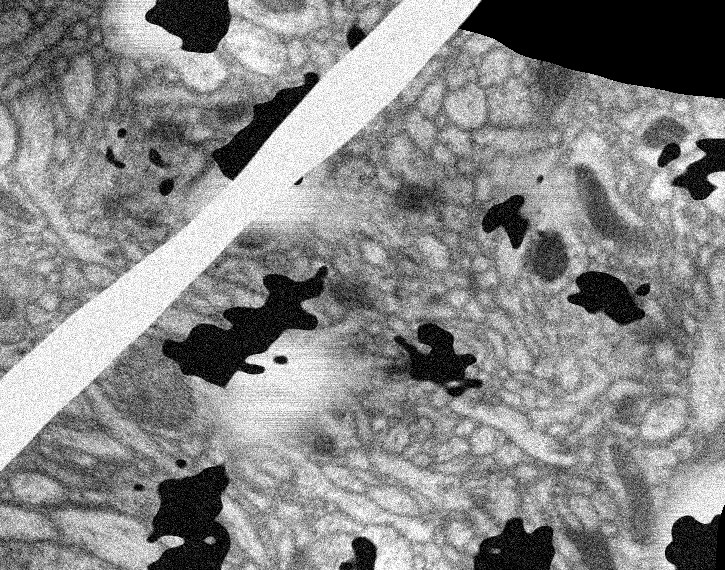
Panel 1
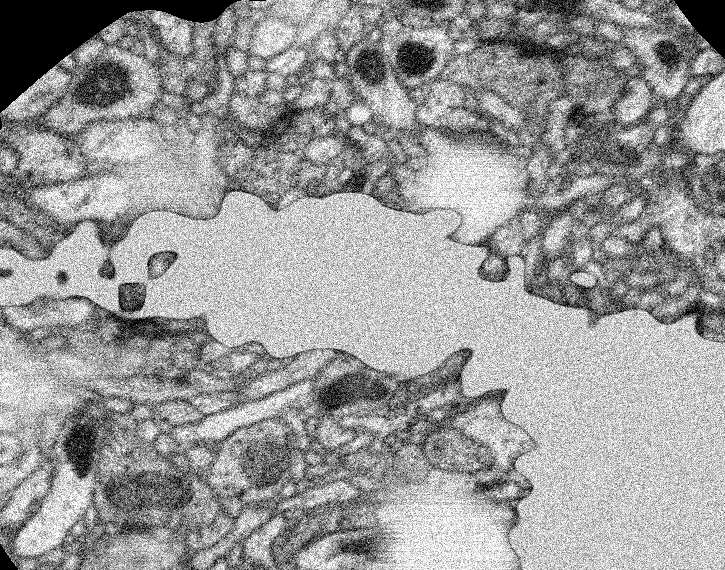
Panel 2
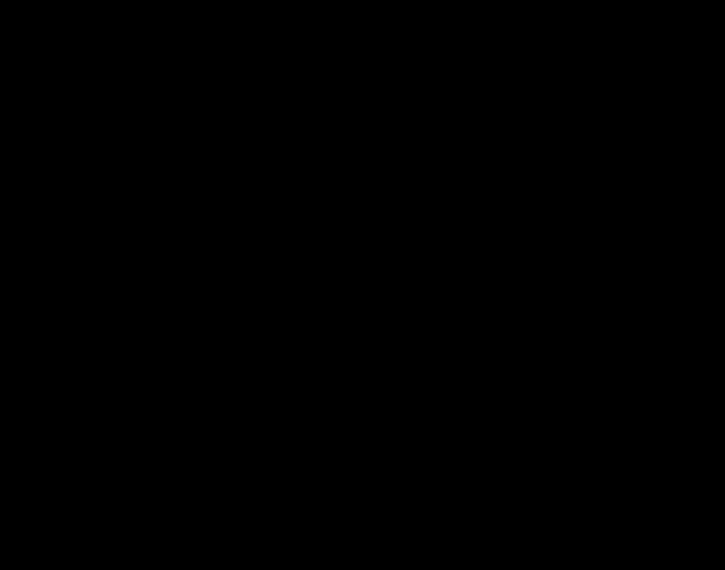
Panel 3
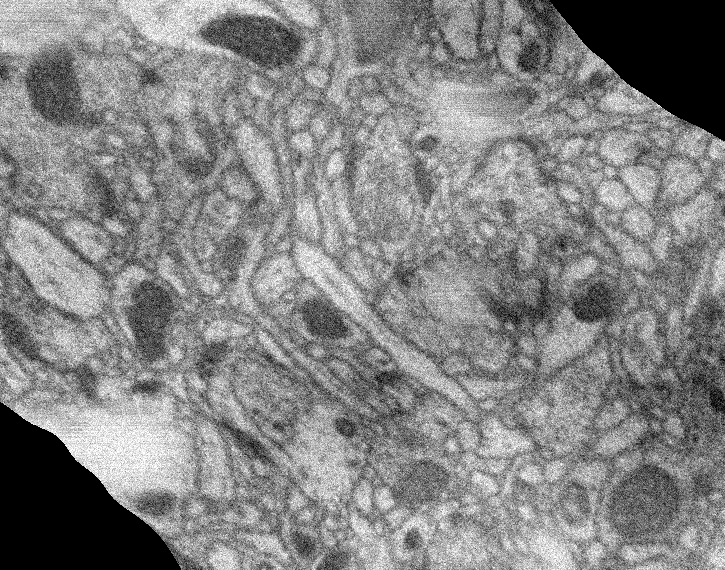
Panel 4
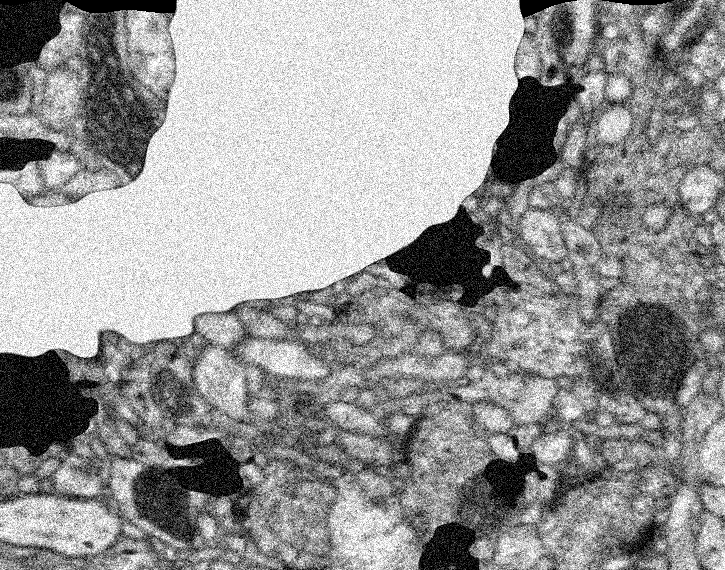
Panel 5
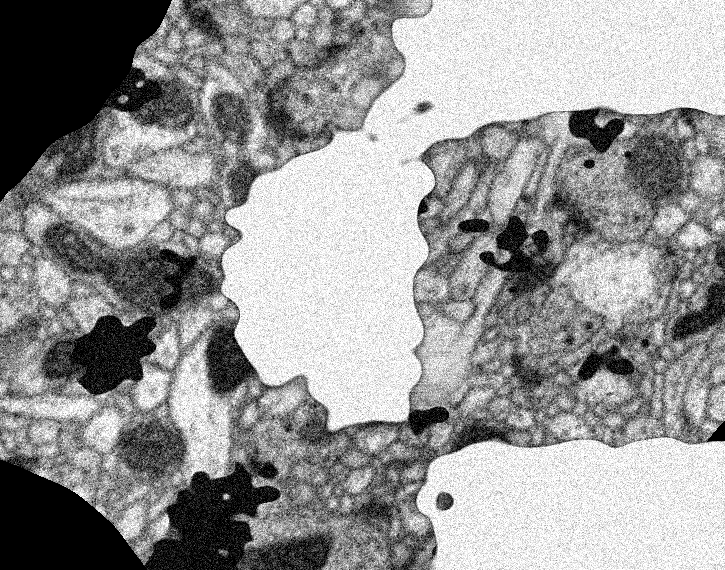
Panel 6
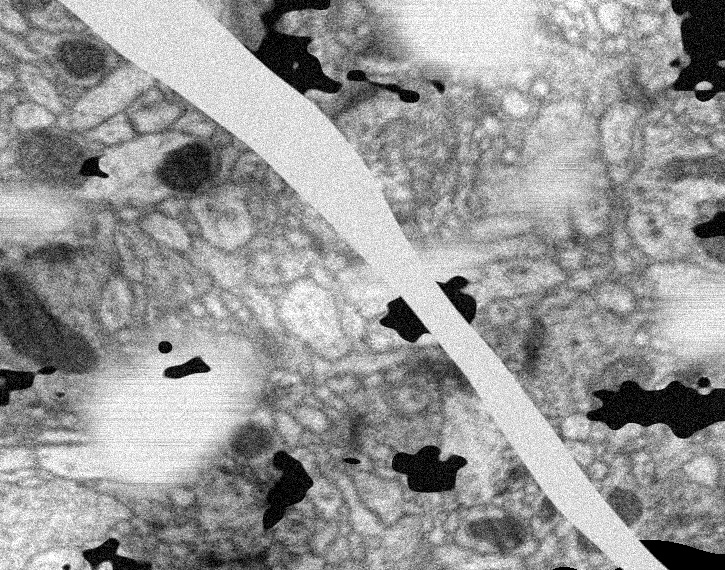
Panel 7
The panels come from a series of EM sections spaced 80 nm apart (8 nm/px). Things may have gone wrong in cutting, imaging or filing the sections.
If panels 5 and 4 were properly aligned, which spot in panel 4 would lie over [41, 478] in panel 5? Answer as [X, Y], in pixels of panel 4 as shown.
[61, 219]

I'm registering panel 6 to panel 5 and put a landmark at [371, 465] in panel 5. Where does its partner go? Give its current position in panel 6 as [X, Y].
[564, 242]

